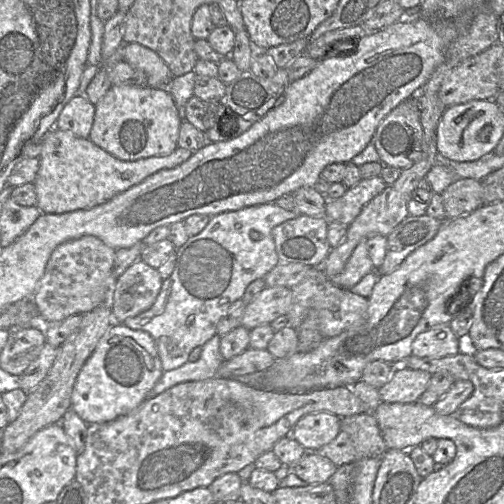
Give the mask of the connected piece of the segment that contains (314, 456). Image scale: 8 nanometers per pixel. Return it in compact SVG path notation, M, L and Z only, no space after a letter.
M307 452L296 464L290 467L290 472L293 472L307 484L318 484L328 482L336 469L337 466L328 458L317 452Z

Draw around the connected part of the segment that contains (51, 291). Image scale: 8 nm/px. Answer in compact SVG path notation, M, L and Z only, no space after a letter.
M86 235L57 246L33 294L37 313L48 323L90 312L101 305L112 305L117 279L112 274L116 250L95 236Z

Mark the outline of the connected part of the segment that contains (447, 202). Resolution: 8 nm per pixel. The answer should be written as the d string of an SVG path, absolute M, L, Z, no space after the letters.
M457 179L441 193L446 219L469 214L484 205L481 180Z

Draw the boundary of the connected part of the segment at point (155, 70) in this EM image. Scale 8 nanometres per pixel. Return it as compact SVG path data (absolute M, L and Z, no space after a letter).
M123 43L123 61L142 70L150 88L167 89L174 78L167 64L153 50L138 43Z

